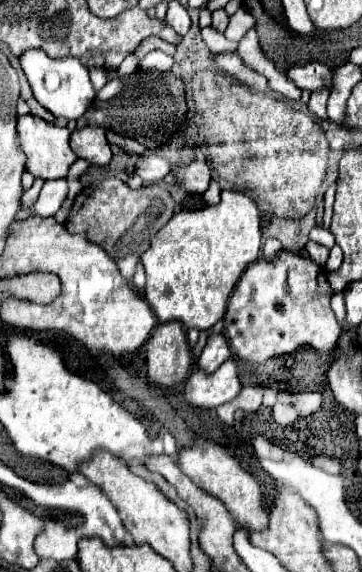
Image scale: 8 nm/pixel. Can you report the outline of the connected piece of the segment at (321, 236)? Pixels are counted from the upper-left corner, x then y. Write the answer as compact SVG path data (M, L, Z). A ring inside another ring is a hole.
M316 226L314 230L310 230L310 240L318 242L320 246L326 246L326 248L334 246L334 236L330 234L330 230L326 230L322 226Z

